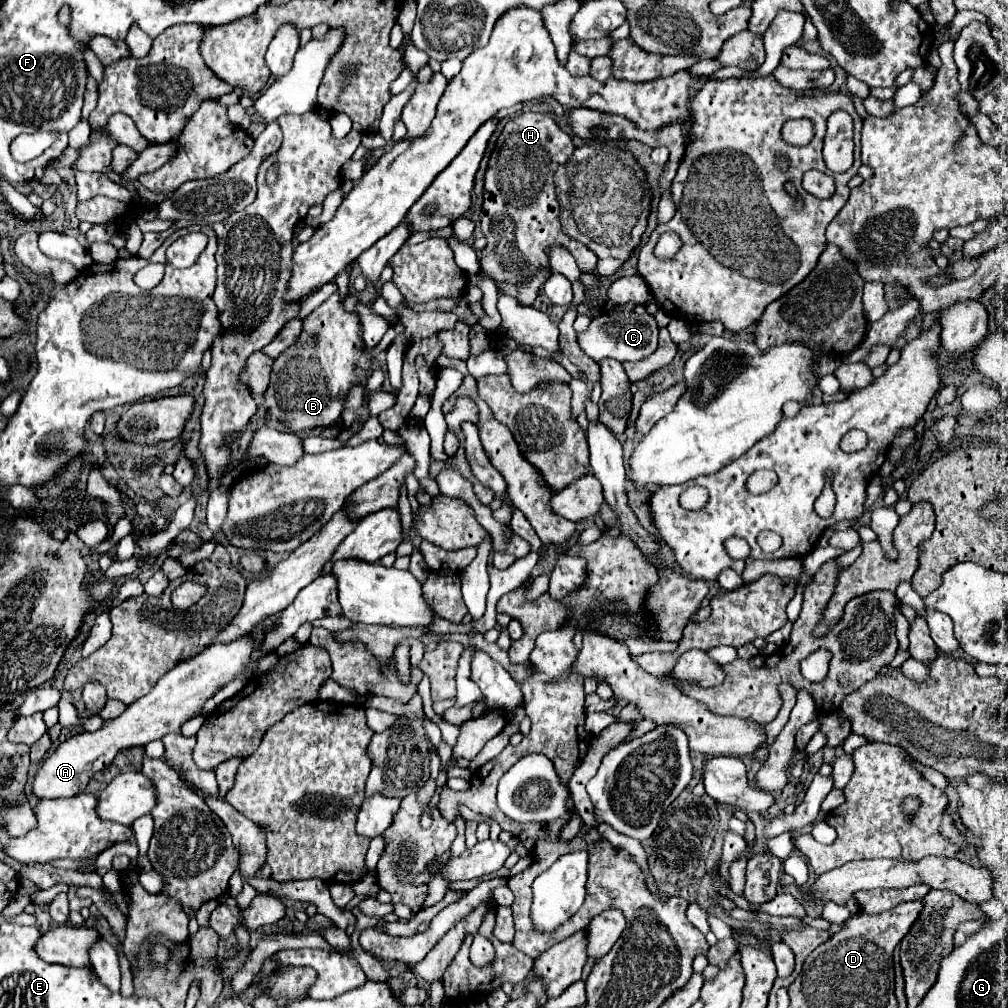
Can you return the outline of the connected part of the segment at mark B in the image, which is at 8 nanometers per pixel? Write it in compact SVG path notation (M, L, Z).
M332 295L308 317L304 317L298 343L294 343L274 361L272 379L262 403L292 431L330 427L338 423L344 403L342 397L354 383L358 383L354 365L360 365L364 371L370 367L370 355L360 351L358 321L358 315L344 311L340 297Z

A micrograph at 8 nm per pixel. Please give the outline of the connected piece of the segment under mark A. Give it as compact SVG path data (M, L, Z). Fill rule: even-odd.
M246 633L244 637L236 637L236 641L230 641L228 645L216 645L216 643L210 645L200 655L178 663L176 669L170 669L148 695L128 705L128 709L120 717L106 721L102 729L94 733L84 731L60 743L38 769L32 785L34 795L44 799L74 797L86 789L94 773L102 771L106 765L112 763L114 755L120 749L134 745L144 747L148 741L160 739L166 733L180 731L180 727L186 721L200 715L204 701L208 701L208 697L216 693L216 689L222 689L224 685L228 685L228 681L232 681L232 677L238 677L240 673L248 671L248 661L254 653L254 645L256 639L250 633Z

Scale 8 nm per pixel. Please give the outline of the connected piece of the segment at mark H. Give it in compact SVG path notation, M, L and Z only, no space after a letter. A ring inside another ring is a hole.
M524 111L504 125L504 129L496 141L496 147L492 151L492 157L490 157L490 163L486 169L486 177L484 177L484 209L480 215L480 223L482 223L482 233L488 241L488 245L480 257L480 275L482 277L492 279L496 285L518 287L524 281L528 281L528 277L532 277L532 273L536 273L536 269L550 271L548 249L552 245L560 245L560 247L568 249L574 255L580 271L588 273L588 271L596 269L598 257L584 243L578 243L578 241L562 235L562 231L560 231L560 221L558 221L560 203L556 197L554 173L560 165L568 163L572 151L574 151L572 137L568 133L564 133L556 125L556 121L546 113Z

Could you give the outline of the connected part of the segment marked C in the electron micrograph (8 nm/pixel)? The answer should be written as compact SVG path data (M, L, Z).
M634 311L626 313L602 313L596 315L588 327L586 333L578 335L578 343L582 351L592 357L594 361L600 361L604 357L616 359L616 361L640 361L656 351L658 345L658 323L652 315L638 315Z

